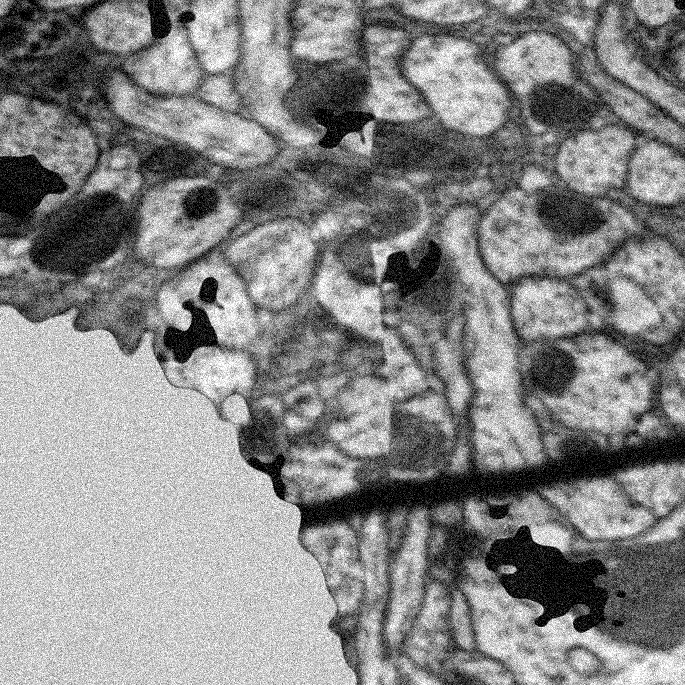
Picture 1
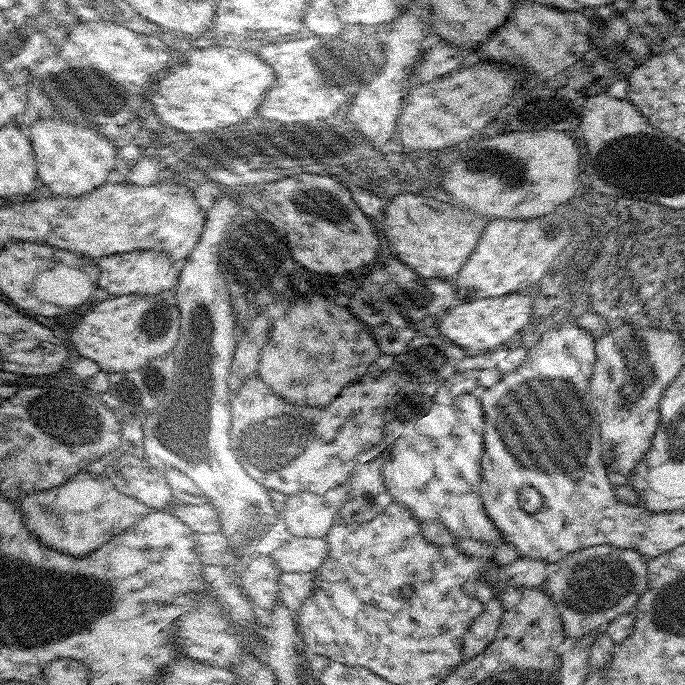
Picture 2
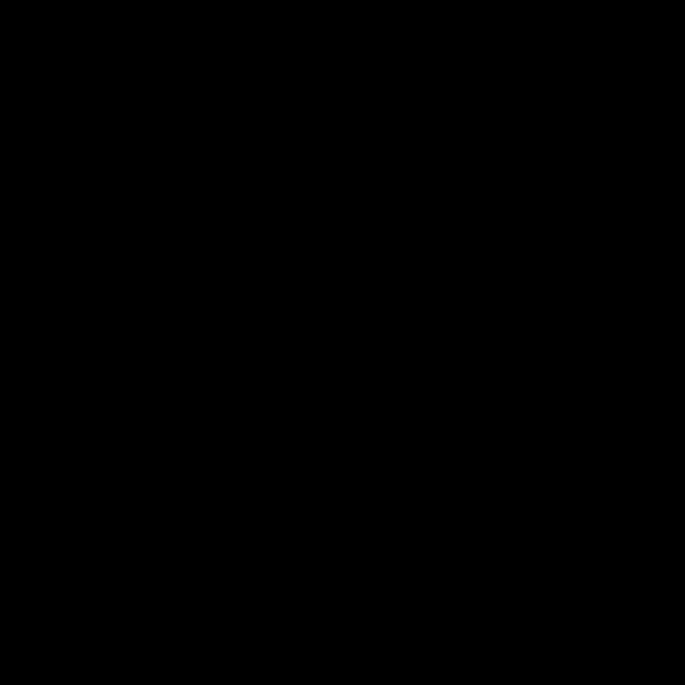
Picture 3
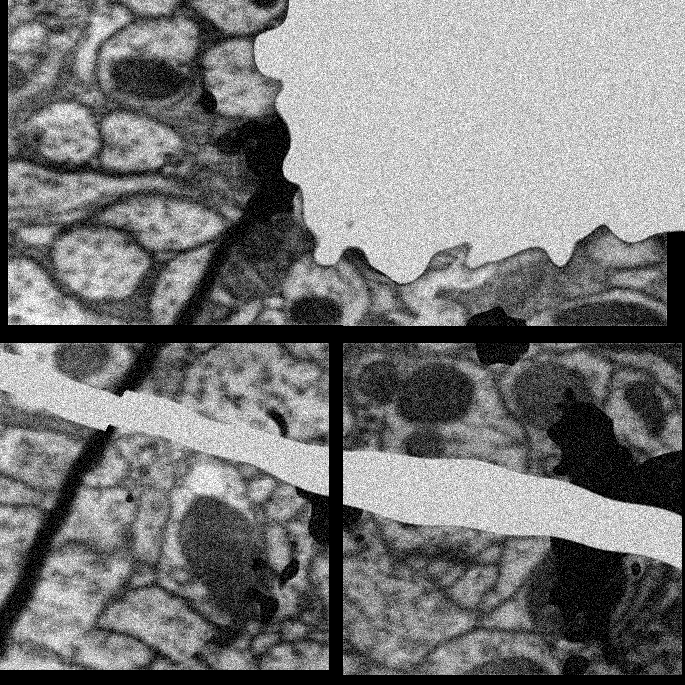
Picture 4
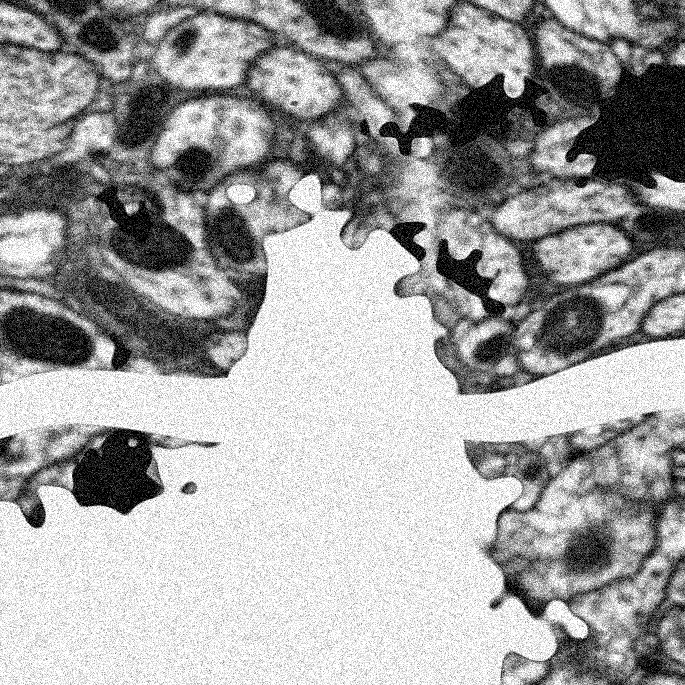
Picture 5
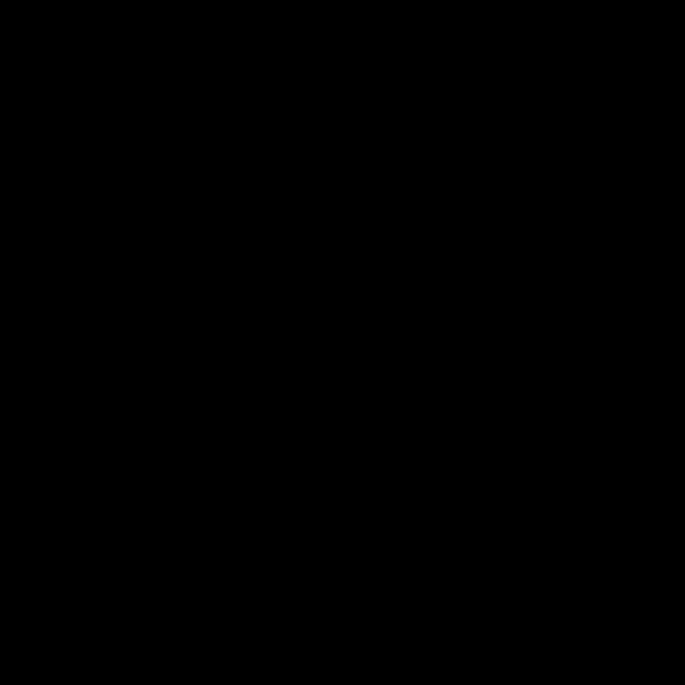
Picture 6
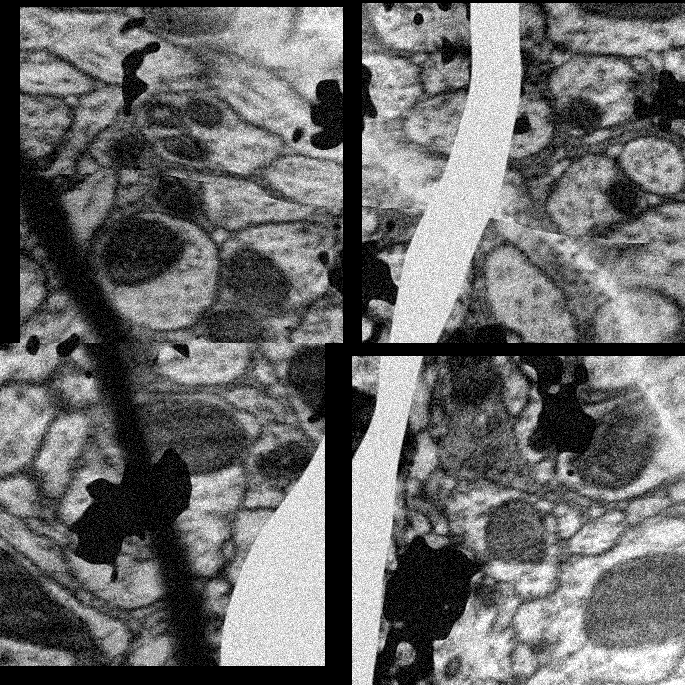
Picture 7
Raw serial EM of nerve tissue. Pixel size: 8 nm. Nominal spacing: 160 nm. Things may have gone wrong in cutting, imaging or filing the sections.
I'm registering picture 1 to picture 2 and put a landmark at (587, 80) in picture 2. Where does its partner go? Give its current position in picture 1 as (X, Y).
(130, 136)

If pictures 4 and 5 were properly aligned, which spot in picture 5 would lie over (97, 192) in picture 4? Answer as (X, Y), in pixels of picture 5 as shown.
(607, 187)

